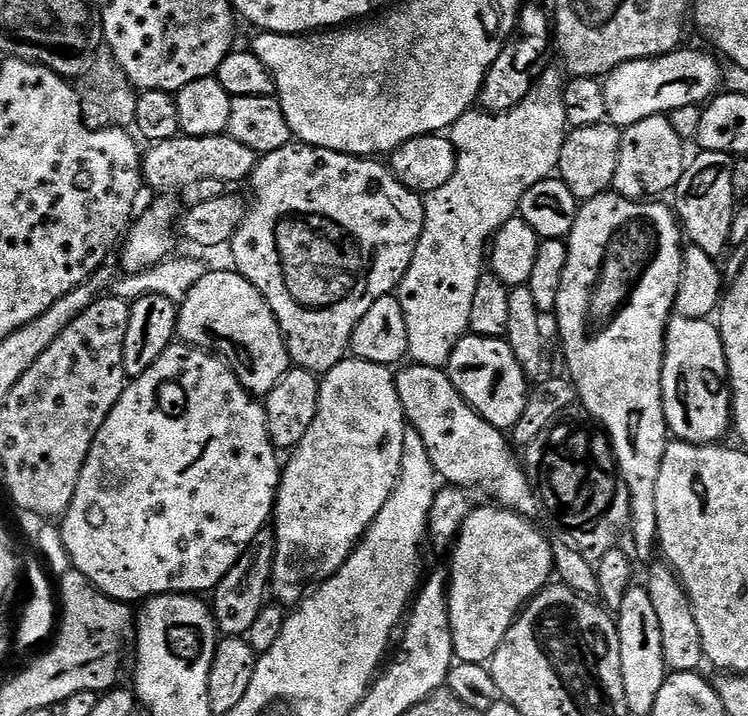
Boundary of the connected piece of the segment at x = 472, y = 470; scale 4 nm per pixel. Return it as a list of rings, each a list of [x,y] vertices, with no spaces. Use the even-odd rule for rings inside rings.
[[[409,363],[407,367],[401,367],[396,372],[398,398],[402,402],[405,421],[414,430],[418,430],[418,434],[422,434],[426,454],[430,454],[430,462],[434,466],[437,477],[457,488],[469,490],[485,488],[486,491],[493,492],[500,499],[497,500],[499,507],[510,512],[517,512],[519,516],[535,517],[538,496],[534,491],[533,481],[530,479],[529,473],[522,467],[521,461],[520,464],[516,461],[516,456],[512,453],[513,445],[506,439],[505,433],[501,429],[495,428],[490,422],[486,422],[486,418],[482,418],[470,407],[466,398],[462,398],[462,394],[458,394],[454,382],[450,382],[444,368],[431,368],[413,363]]]

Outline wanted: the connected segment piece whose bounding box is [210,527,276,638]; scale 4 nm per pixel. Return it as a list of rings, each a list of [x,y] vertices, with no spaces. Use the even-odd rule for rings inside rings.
[[[266,527],[254,538],[254,542],[250,542],[242,558],[238,558],[238,562],[230,570],[230,574],[226,574],[226,578],[222,578],[222,582],[211,593],[212,615],[216,617],[217,629],[225,637],[247,637],[250,626],[254,626],[258,614],[262,614],[270,596],[275,557],[276,534],[271,527]]]

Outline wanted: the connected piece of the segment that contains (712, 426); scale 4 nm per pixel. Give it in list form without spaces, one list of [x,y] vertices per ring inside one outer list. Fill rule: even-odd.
[[[673,315],[668,322],[668,333],[664,339],[664,369],[662,370],[662,398],[664,417],[669,433],[687,444],[715,444],[723,441],[730,432],[732,419],[732,389],[725,379],[728,374],[726,350],[720,337],[719,327],[711,319],[691,320],[685,316]]]

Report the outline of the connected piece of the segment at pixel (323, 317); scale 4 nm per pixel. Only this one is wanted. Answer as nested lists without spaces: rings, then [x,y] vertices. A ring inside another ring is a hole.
[[[293,142],[282,146],[282,150],[274,150],[273,152],[265,152],[257,159],[256,169],[252,171],[250,177],[250,185],[252,184],[252,200],[250,196],[250,207],[247,209],[244,221],[238,226],[238,230],[233,234],[230,241],[230,249],[232,248],[232,260],[234,263],[235,271],[240,275],[245,276],[249,282],[251,282],[255,288],[264,295],[266,302],[270,306],[270,310],[274,314],[276,321],[280,323],[280,329],[284,335],[284,341],[288,347],[289,361],[297,368],[304,368],[308,372],[315,372],[317,374],[323,374],[329,372],[334,366],[338,366],[338,362],[342,362],[349,355],[352,347],[352,335],[354,334],[354,326],[358,326],[358,322],[362,322],[362,317],[370,310],[370,306],[374,306],[374,302],[378,302],[378,298],[383,296],[391,296],[399,289],[401,282],[404,281],[404,275],[406,270],[410,270],[410,262],[414,258],[414,250],[418,246],[418,238],[422,234],[422,226],[424,225],[424,201],[421,193],[411,192],[406,185],[402,182],[398,182],[398,178],[392,171],[390,171],[387,163],[379,164],[381,161],[376,158],[365,158],[363,156],[351,156],[345,152],[335,152],[334,150],[326,150],[325,148],[315,148],[312,144],[306,144],[303,142]]]

